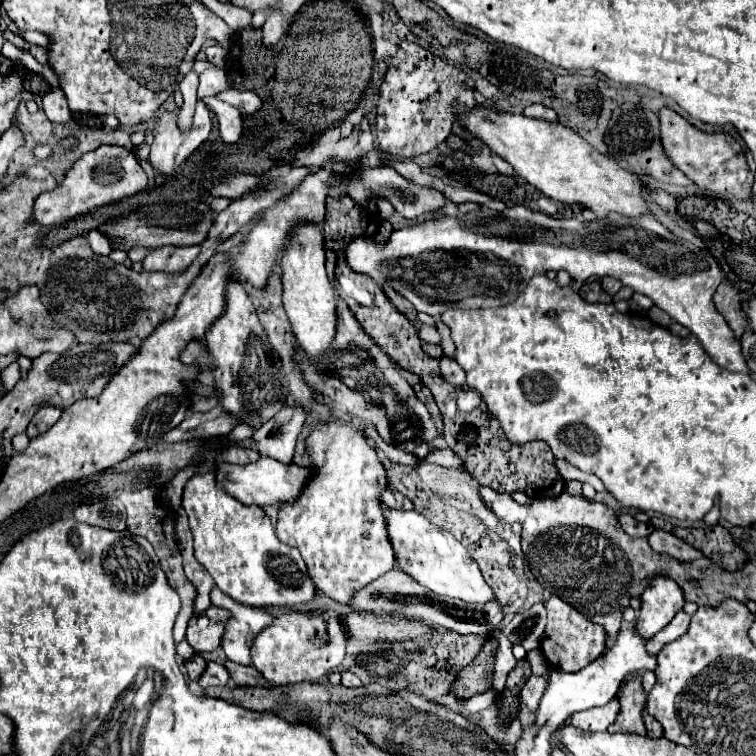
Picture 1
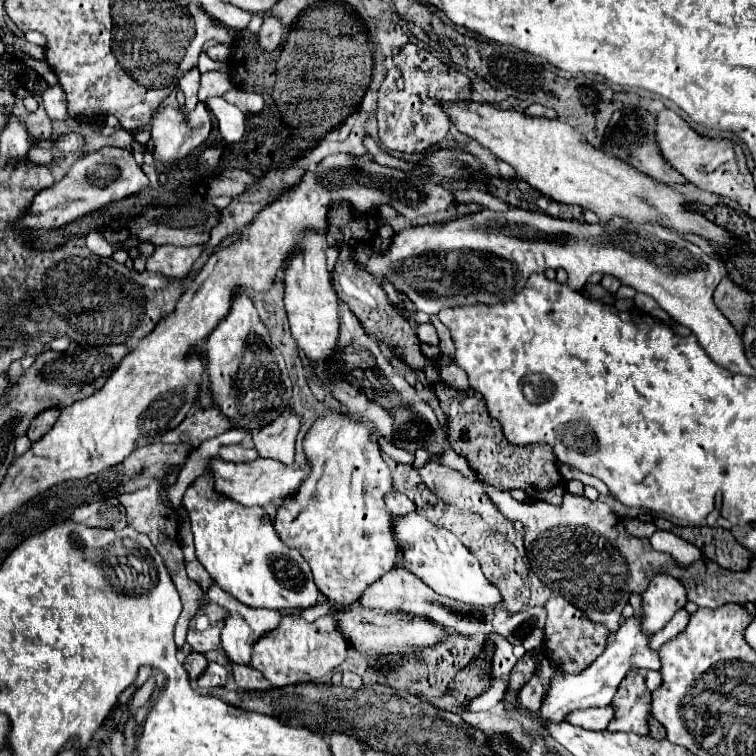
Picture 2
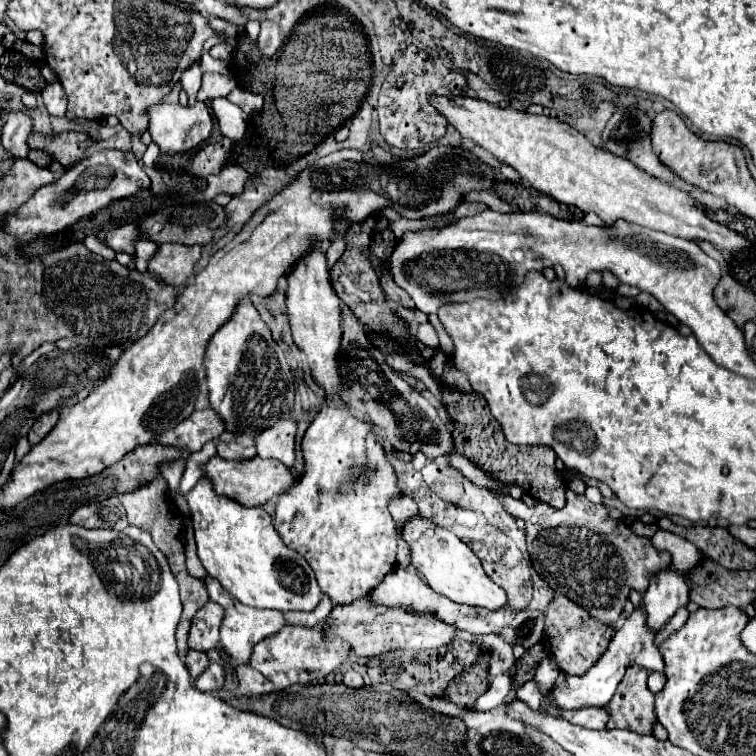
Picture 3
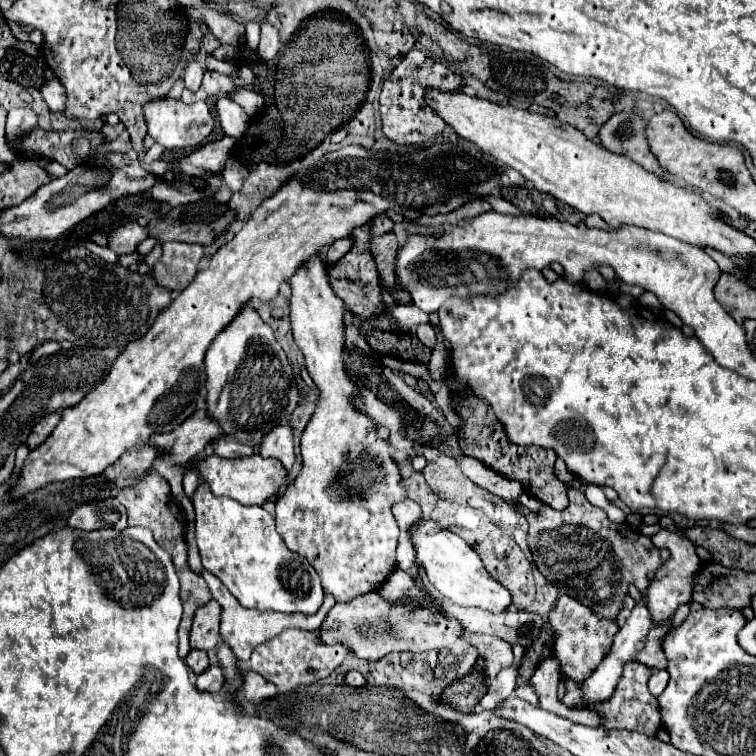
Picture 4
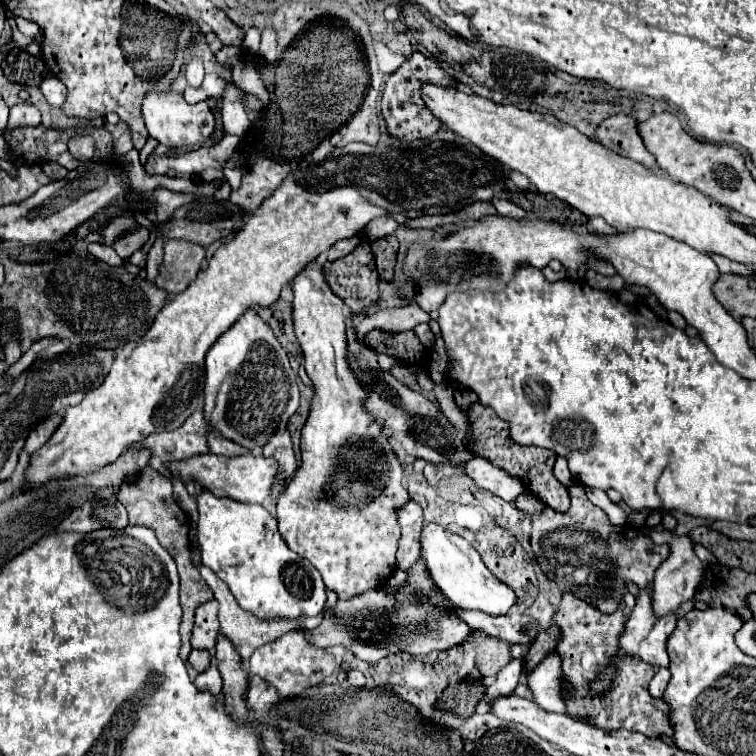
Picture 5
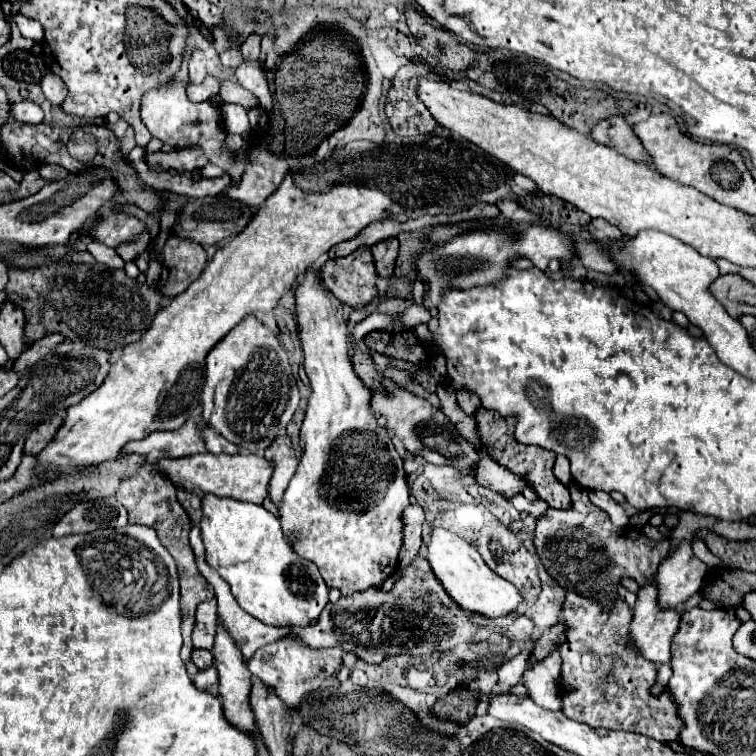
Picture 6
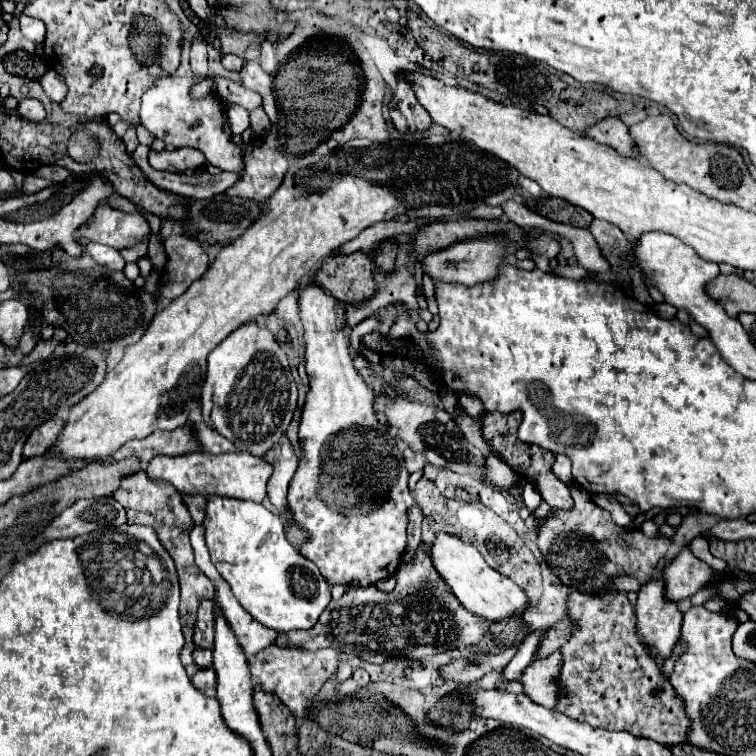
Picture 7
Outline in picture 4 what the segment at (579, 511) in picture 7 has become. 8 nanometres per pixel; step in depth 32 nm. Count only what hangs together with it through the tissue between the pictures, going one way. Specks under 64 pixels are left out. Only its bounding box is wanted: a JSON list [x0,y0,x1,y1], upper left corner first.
[506,488,668,618]

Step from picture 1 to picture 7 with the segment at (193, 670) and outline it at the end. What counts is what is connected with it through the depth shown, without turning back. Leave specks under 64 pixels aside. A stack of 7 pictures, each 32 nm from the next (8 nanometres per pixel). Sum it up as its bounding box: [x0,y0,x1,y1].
[194,648,212,668]

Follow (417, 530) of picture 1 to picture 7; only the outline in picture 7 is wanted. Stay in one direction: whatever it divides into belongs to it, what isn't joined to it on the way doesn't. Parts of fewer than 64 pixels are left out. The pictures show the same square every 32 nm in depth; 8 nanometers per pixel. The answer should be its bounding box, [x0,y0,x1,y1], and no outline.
[428,532,528,622]

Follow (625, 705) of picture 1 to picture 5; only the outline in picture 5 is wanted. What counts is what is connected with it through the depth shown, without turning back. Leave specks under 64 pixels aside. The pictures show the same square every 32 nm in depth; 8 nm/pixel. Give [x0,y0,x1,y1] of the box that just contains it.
[566,660,672,738]

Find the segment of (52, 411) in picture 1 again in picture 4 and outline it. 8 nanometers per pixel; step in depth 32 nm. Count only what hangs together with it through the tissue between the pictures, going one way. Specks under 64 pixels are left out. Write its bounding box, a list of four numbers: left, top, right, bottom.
[28,412,60,450]

